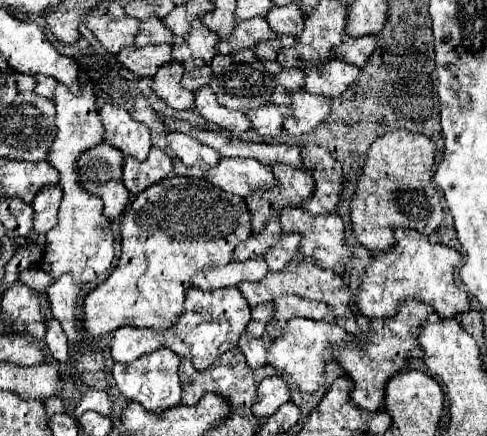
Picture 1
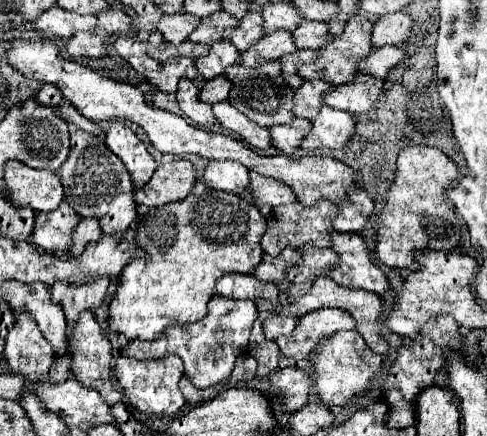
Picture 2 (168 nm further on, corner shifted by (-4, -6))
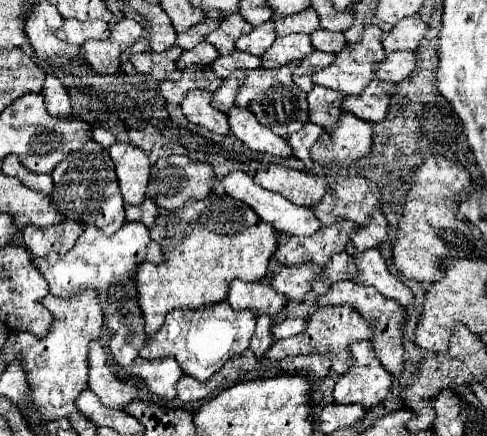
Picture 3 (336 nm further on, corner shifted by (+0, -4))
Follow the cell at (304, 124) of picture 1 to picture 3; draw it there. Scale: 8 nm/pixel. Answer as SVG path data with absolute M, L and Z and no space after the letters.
M343 113L341 121L327 127L321 141L313 147L313 161L319 167L337 169L349 167L353 161L363 159L373 147L373 127L353 113Z

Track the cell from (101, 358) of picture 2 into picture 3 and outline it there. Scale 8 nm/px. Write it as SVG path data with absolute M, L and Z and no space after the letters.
M99 341L89 347L89 389L105 407L115 411L127 411L127 405L139 399L137 383L125 383L117 377Z

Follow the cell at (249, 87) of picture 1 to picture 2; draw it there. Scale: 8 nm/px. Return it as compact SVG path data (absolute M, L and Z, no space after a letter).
M269 61L263 63L261 67L241 67L241 65L231 65L225 69L227 79L233 83L231 93L229 93L229 103L237 107L247 119L255 121L261 127L271 127L279 123L291 121L293 115L293 87L289 87L283 77L281 77L281 65L279 61Z

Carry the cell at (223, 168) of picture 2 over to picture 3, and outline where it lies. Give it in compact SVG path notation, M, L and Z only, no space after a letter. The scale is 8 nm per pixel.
M235 171L235 173L229 173L227 177L219 179L225 193L229 193L231 197L247 203L259 217L261 221L269 223L275 227L275 231L279 233L289 233L289 235L313 235L317 233L317 229L321 229L321 221L317 221L317 217L313 217L313 211L309 207L299 207L299 205L293 205L291 201L287 201L285 197L281 197L279 193L273 193L273 191L267 191L267 189L261 189L259 185L255 185L253 177L247 175L247 173L241 173L241 171Z

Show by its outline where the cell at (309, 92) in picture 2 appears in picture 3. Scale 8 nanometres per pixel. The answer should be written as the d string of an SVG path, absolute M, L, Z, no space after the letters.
M315 85L313 91L307 95L311 123L321 125L321 127L335 125L343 113L343 109L341 109L343 97L345 97L343 93L335 93L331 89Z

